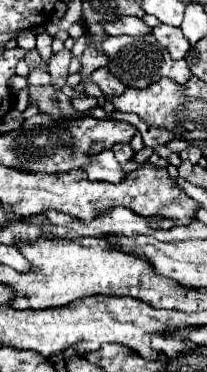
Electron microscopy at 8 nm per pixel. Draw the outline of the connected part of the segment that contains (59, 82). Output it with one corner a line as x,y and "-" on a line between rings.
63,49
61,53
55,53
49,59
49,73
51,73
51,85
55,89
61,89
67,83
69,77
69,63
71,63
71,51

